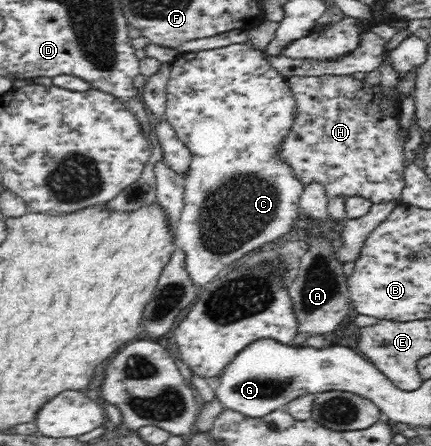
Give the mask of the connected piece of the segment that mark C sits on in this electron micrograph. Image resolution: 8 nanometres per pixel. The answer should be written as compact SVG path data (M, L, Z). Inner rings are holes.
M248 43L225 45L219 48L207 49L197 52L182 52L171 65L171 75L167 83L166 120L176 131L178 138L191 152L191 165L189 171L183 175L184 180L184 207L176 224L174 242L185 255L185 268L191 276L195 286L203 286L221 275L233 261L239 261L244 255L257 250L281 235L285 235L297 224L301 214L299 212L299 197L303 194L305 186L299 182L292 169L278 157L280 143L284 141L293 125L296 112L296 101L288 86L287 78L283 77L274 67L271 67L269 56L265 50L257 50Z

